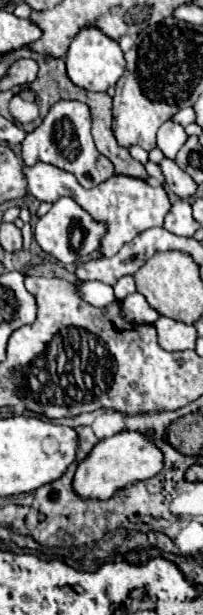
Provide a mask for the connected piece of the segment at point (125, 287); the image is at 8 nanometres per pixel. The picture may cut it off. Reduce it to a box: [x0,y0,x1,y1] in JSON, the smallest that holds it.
[114,275,136,301]

